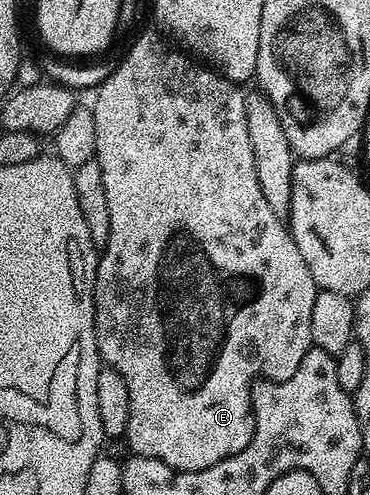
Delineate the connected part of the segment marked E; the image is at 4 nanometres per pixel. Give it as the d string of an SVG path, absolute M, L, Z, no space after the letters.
M140 34L132 39L125 59L113 71L110 69L105 81L96 87L97 99L91 103L95 116L96 159L103 172L107 212L111 212L111 232L107 244L100 251L93 285L95 340L102 363L119 372L119 376L127 380L127 392L131 392L131 420L127 435L130 451L163 460L163 464L173 470L202 470L247 448L253 435L254 416L249 387L254 381L262 378L282 382L295 376L299 360L303 360L311 345L311 307L315 304L318 289L307 268L307 260L303 260L303 252L299 252L286 223L271 212L263 196L263 188L259 188L259 180L255 176L255 152L251 152L251 136L247 136L246 91L208 65L197 60L189 62L188 53L172 50L159 35Z

